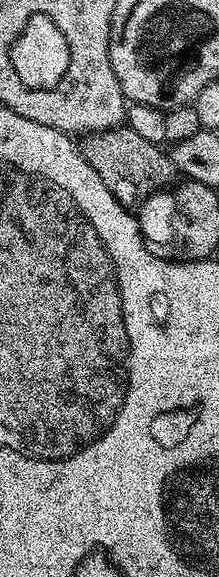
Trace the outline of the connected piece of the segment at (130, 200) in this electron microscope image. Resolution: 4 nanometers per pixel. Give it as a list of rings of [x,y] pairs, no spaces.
[[[126,124],[106,132],[87,135],[82,142],[86,164],[90,164],[94,172],[98,172],[102,184],[106,184],[106,188],[114,192],[117,200],[129,208],[139,207],[156,196],[152,194],[158,193],[163,186],[173,185],[172,177],[177,177],[177,168],[171,157],[160,150],[163,149],[157,143],[138,136],[138,132],[134,132]]]

